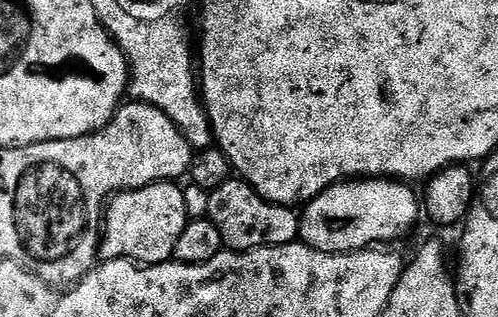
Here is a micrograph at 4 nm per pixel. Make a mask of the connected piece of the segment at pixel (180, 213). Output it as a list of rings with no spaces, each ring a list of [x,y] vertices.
[[[175,181],[155,182],[149,186],[143,186],[140,190],[123,190],[121,194],[112,195],[104,211],[99,257],[106,262],[113,262],[119,258],[131,258],[132,261],[145,266],[171,262],[176,253],[178,236],[182,236],[189,221],[183,189]]]

